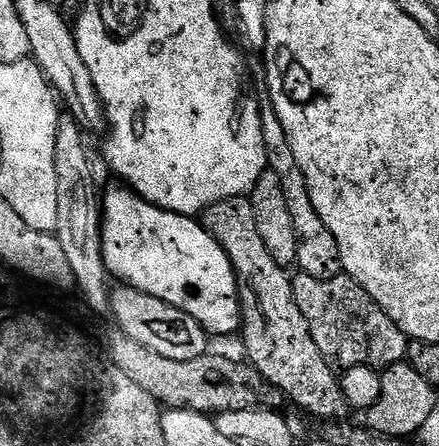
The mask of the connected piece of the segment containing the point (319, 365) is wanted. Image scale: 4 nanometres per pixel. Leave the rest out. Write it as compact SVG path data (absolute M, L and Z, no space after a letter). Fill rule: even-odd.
M249 198L216 201L202 212L200 222L202 228L224 249L224 253L228 253L228 261L232 261L232 269L238 278L238 296L242 302L240 340L246 346L245 358L273 390L275 387L283 391L300 410L315 415L318 421L345 420L351 414L351 409L348 401L344 401L339 376L332 364L322 356L320 349L316 349L316 341L312 341L308 321L304 321L304 313L300 313L300 305L296 305L294 300L294 285L287 268L272 261L272 253L264 249L264 240L260 238L260 229L256 229L256 213L252 213Z

